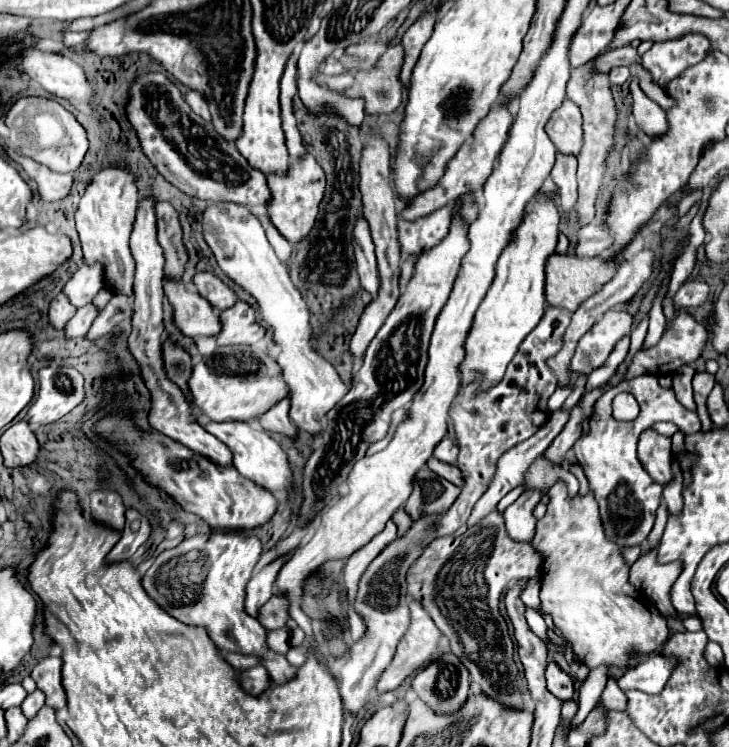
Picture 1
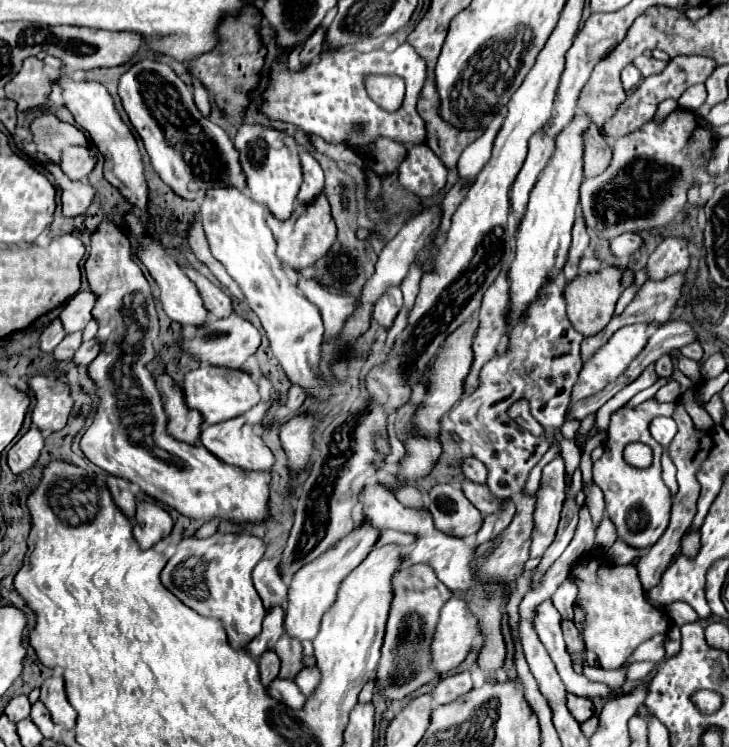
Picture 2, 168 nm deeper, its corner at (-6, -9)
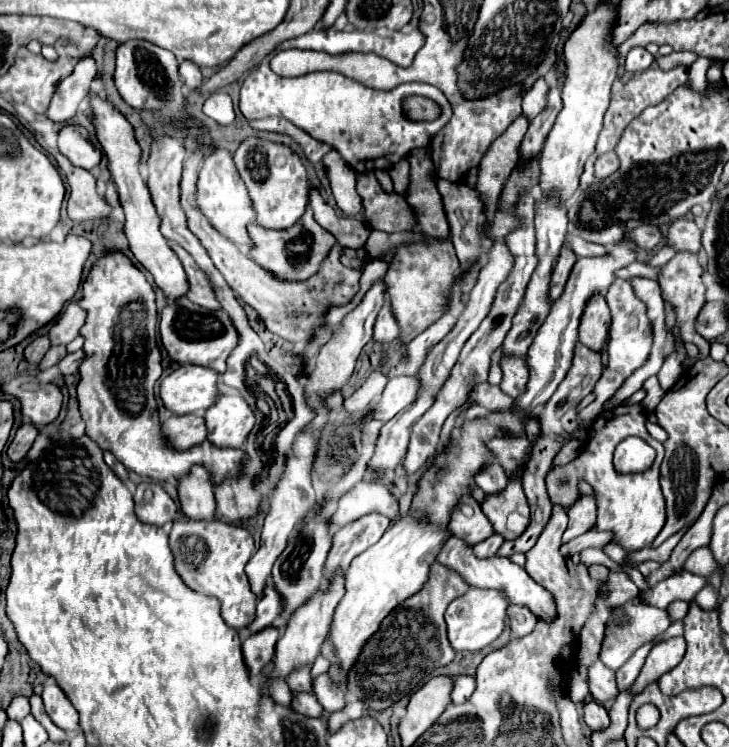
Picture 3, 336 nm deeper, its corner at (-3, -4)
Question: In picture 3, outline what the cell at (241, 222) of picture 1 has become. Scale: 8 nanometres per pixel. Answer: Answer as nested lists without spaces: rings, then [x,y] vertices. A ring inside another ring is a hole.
[[[213,149],[211,155],[203,159],[201,171],[199,171],[199,183],[197,183],[197,205],[209,219],[209,223],[223,233],[229,241],[239,245],[243,251],[249,249],[249,235],[247,235],[247,223],[255,219],[255,211],[251,207],[247,189],[237,173],[237,167],[233,163],[233,155],[227,149]]]

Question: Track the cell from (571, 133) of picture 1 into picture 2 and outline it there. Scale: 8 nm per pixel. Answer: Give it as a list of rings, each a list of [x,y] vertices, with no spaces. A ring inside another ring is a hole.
[[[594,124],[588,126],[588,130],[584,130],[584,178],[590,176],[598,176],[602,174],[608,164],[612,160],[612,148],[608,146],[608,142],[600,136],[598,128]]]

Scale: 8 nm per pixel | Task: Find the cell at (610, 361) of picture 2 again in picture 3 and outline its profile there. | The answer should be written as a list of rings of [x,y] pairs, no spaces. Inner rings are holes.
[[[616,279],[609,287],[605,299],[607,299],[607,305],[609,305],[611,317],[613,317],[611,339],[609,339],[609,349],[607,349],[609,351],[609,365],[593,389],[597,399],[579,412],[579,418],[589,423],[602,413],[605,401],[609,401],[617,393],[617,389],[623,385],[623,381],[635,369],[645,365],[645,361],[649,359],[649,349],[653,345],[653,327],[649,325],[649,317],[645,317],[645,303],[635,297],[629,281]]]

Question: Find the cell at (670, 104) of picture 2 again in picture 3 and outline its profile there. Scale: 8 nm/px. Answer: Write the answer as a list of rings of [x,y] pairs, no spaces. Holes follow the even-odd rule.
[[[699,57],[689,69],[689,86],[695,91],[703,93],[707,87],[706,73],[711,66],[710,59]]]

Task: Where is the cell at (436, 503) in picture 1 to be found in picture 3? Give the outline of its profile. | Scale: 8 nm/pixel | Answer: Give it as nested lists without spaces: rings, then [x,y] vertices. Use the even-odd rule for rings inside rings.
[[[463,497],[459,507],[453,511],[449,529],[455,537],[463,539],[467,545],[477,545],[495,533],[493,525],[481,511],[479,503],[473,497]],[[467,509],[467,513],[465,513]]]

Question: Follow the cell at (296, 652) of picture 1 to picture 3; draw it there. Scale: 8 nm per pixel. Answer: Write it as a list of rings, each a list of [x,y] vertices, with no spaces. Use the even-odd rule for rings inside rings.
[[[327,673],[319,675],[313,681],[313,691],[317,701],[323,705],[325,713],[333,713],[333,711],[341,711],[345,707],[345,691],[339,689]]]

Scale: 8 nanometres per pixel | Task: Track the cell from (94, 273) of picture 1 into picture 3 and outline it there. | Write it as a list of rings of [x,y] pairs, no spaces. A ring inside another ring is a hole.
[[[77,301],[69,303],[55,321],[55,325],[49,329],[51,345],[69,345],[79,335],[79,329],[85,323],[85,315],[87,313],[79,307]]]

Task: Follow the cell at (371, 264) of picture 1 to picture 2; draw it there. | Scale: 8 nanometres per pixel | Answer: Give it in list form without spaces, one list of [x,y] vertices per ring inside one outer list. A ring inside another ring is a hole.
[[[392,286],[392,290],[384,292],[384,298],[380,298],[380,302],[376,302],[374,306],[374,320],[384,326],[390,328],[396,314],[402,308],[402,292],[398,286]]]

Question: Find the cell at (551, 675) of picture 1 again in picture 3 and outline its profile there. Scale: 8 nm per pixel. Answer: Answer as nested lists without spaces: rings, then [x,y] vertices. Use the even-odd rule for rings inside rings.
[[[597,701],[585,703],[583,713],[585,713],[585,723],[587,723],[593,731],[601,731],[601,729],[607,729],[607,727],[611,725],[611,719],[609,719],[607,709],[605,709],[603,705],[599,705]]]

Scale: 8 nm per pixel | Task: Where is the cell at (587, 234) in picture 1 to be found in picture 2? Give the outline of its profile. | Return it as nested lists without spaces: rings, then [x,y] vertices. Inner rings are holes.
[[[630,232],[620,234],[610,240],[610,252],[622,260],[628,260],[640,246],[642,246],[642,238],[638,234],[630,234]]]

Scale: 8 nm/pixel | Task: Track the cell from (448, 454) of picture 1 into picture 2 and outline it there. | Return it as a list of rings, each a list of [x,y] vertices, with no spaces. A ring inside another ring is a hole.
[[[464,456],[460,460],[460,468],[462,468],[462,474],[466,478],[470,478],[472,482],[478,482],[478,484],[486,484],[486,466],[482,462],[478,462],[476,458],[472,456]]]

